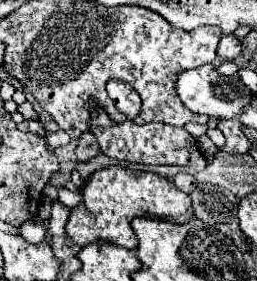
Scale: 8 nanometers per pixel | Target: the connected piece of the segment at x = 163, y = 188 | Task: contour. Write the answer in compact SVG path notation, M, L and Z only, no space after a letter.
M106 167L96 171L86 187L82 189L82 201L78 207L70 211L70 219L66 223L66 235L78 247L86 247L96 241L114 243L118 247L136 251L138 241L130 227L134 217L154 217L168 219L172 223L188 223L194 217L190 195L182 193L174 187L172 181L146 171L132 171L128 167Z

